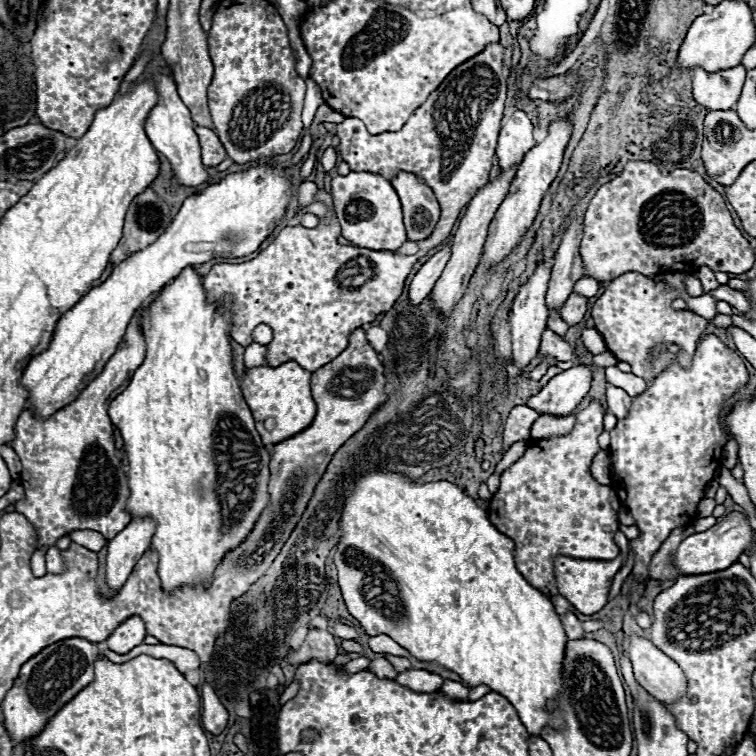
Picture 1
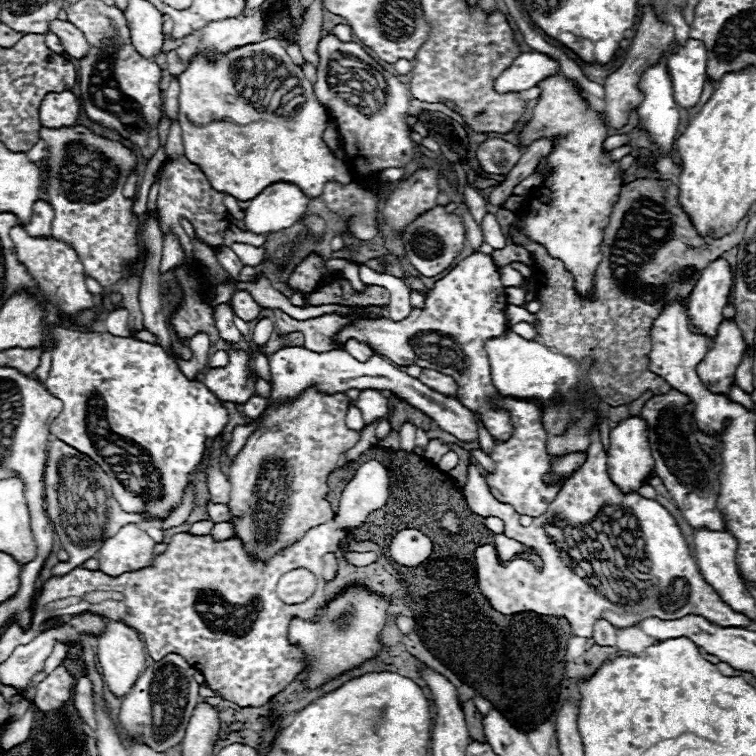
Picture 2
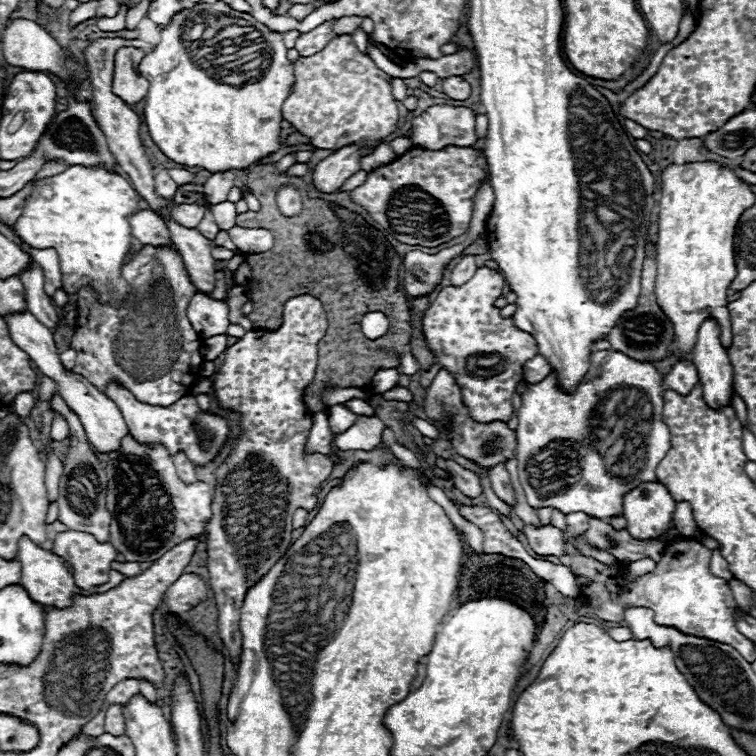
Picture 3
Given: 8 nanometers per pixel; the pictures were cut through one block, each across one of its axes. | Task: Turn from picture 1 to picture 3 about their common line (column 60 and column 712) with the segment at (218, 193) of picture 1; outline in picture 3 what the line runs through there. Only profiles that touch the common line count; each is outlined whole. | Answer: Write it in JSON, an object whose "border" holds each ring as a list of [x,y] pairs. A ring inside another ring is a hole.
{"border":[[[706,318],[698,330],[698,338],[692,350],[692,364],[698,370],[700,384],[706,392],[710,408],[722,408],[732,398],[734,368],[728,352],[720,342],[720,326],[714,318]]]}

